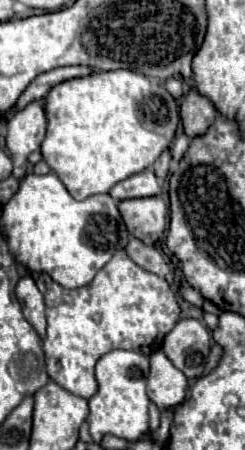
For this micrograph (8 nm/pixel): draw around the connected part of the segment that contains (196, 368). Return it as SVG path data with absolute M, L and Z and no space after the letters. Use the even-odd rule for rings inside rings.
M192 318L180 320L162 342L162 352L188 380L198 380L204 374L208 350L210 334L202 322Z

